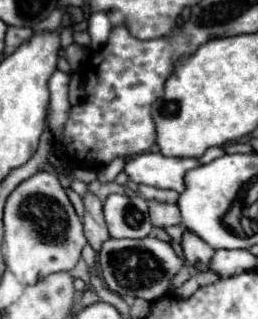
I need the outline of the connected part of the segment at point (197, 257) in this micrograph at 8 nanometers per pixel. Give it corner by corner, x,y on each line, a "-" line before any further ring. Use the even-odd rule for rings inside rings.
185,230
181,246
183,246
183,254
185,254
187,262
197,268
205,268
209,264
209,258
213,258
213,254
215,254
215,250
209,244
205,244
201,238
197,238
189,230

